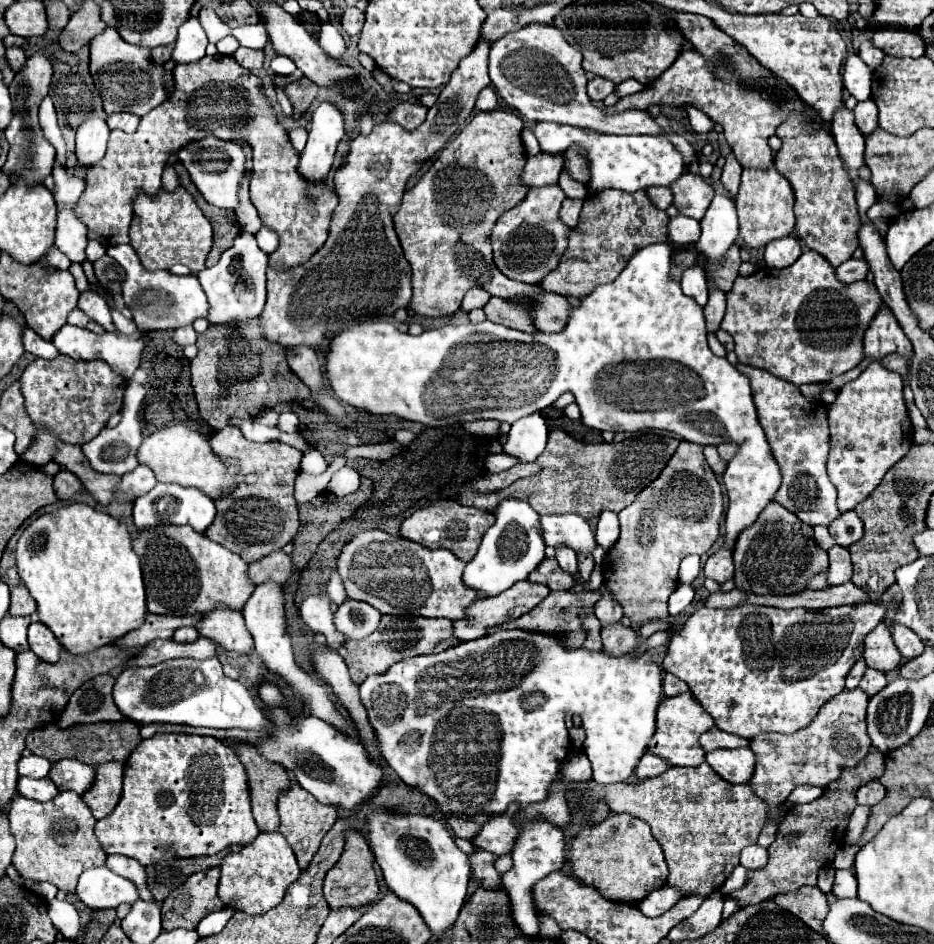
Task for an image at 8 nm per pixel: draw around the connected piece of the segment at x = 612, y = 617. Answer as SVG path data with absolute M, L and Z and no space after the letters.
M601 587L603 597L597 601L595 605L595 615L601 621L601 625L613 625L619 623L623 619L623 611L621 605L613 601L613 597L609 597L609 593L605 591L605 587Z

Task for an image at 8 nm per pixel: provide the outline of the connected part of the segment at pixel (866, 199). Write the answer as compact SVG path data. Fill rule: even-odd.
M859 179L857 187L855 187L855 195L857 195L857 206L861 222L867 224L870 222L866 214L867 209L877 201L877 193L875 193L875 189L873 189L873 185L869 181Z

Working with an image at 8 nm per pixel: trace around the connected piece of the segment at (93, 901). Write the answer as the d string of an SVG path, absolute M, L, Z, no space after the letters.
M107 865L83 871L77 883L77 895L89 909L111 909L139 899L135 885L115 875Z

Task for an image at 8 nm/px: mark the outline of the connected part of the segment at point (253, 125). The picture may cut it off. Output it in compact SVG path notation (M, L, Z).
M215 55L215 57L203 57L201 61L189 63L189 65L177 65L173 69L175 87L167 103L155 107L151 113L147 113L139 129L133 135L125 135L123 131L111 131L109 145L105 157L87 169L87 189L83 191L81 199L77 201L75 215L79 221L89 229L87 237L97 239L101 245L111 247L119 243L129 243L129 223L133 217L133 197L135 193L143 191L147 195L155 195L161 189L161 171L167 163L167 159L177 153L183 145L187 145L193 139L201 139L205 135L215 135L225 141L237 141L243 139L251 145L252 149L252 175L251 175L251 201L259 211L259 217L265 227L271 227L279 233L279 249L269 255L269 263L277 265L283 263L285 267L295 267L307 261L327 239L327 229L331 221L331 213L337 203L337 195L325 185L325 183L309 183L297 173L297 161L299 155L295 153L287 131L277 121L277 115L273 107L269 105L267 97L263 95L261 81L255 77L249 69L243 69L235 63L233 57Z

